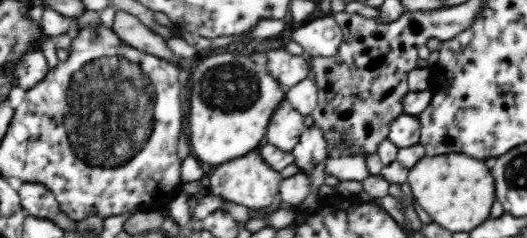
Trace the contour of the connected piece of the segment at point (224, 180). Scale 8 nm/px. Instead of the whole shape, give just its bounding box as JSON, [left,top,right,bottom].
[209,149,283,210]

